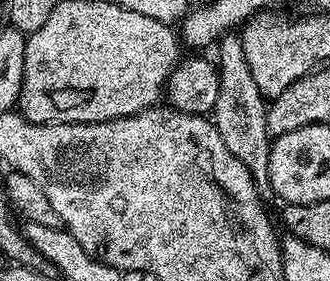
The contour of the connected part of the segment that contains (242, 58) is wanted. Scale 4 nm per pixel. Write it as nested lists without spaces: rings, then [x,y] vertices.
[[[229,31],[221,37],[216,50],[220,88],[211,115],[212,121],[219,134],[223,136],[223,144],[251,172],[253,183],[256,184],[262,199],[267,200],[274,195],[273,185],[270,184],[272,139],[267,128],[267,100],[251,75],[240,33]]]

